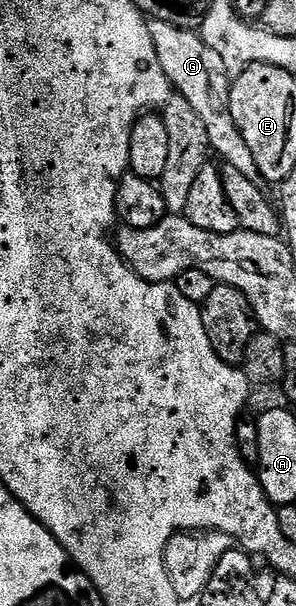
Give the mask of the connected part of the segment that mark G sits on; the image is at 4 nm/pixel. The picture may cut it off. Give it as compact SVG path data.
M149 21L151 39L155 47L155 55L159 59L159 67L167 75L170 86L175 90L176 96L187 99L192 109L203 119L203 127L207 127L207 139L210 150L222 158L224 164L235 167L247 179L261 181L259 167L255 167L255 155L251 155L251 147L243 140L239 127L235 127L235 119L231 119L231 107L229 106L229 86L231 78L224 66L222 56L213 51L200 32L191 29L180 29L171 23L162 21Z

